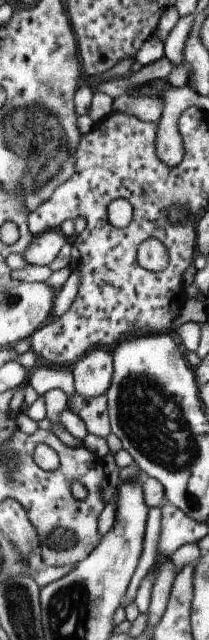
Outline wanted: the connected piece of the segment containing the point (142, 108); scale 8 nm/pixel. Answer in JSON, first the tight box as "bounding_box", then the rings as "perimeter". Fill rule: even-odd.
{"bounding_box":[111,94,163,124],"perimeter":[[[135,94],[129,96],[119,96],[111,104],[111,112],[125,112],[129,116],[135,116],[137,122],[141,124],[151,124],[157,122],[163,114],[163,104],[159,96],[149,96],[149,98],[139,98]]]}

